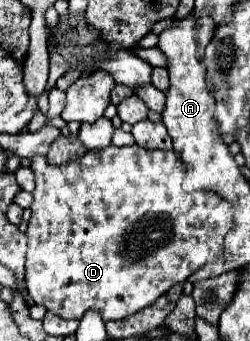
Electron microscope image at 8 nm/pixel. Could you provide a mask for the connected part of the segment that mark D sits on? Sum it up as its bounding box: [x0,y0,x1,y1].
[25,145,233,321]

